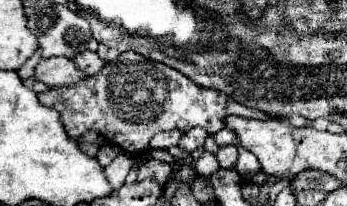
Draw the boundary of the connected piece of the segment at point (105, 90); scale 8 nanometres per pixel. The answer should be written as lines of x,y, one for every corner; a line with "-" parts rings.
123,52
119,60
105,64
97,76
89,76
87,82
79,82
79,86
63,86
59,90
51,88
49,92
39,94
39,102
61,114
63,126
71,138
79,138
83,132
95,130
131,156
147,152
149,140
161,130
187,132
201,126
209,134
215,134
225,128
225,118
231,114
263,120
273,118
267,112
241,106
217,90
203,90
177,70
143,58
137,52

